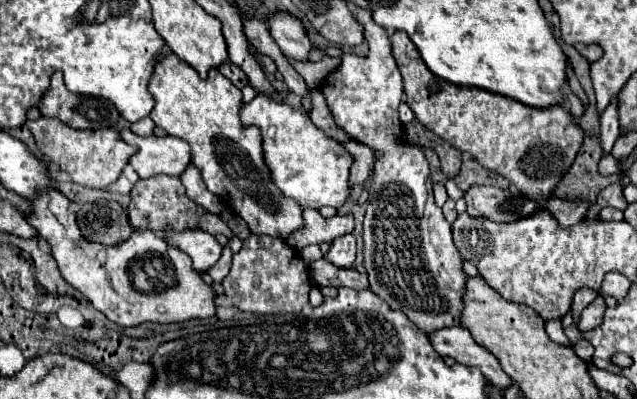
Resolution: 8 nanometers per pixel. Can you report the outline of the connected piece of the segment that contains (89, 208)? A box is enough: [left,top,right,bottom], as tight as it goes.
[76,199,132,245]

